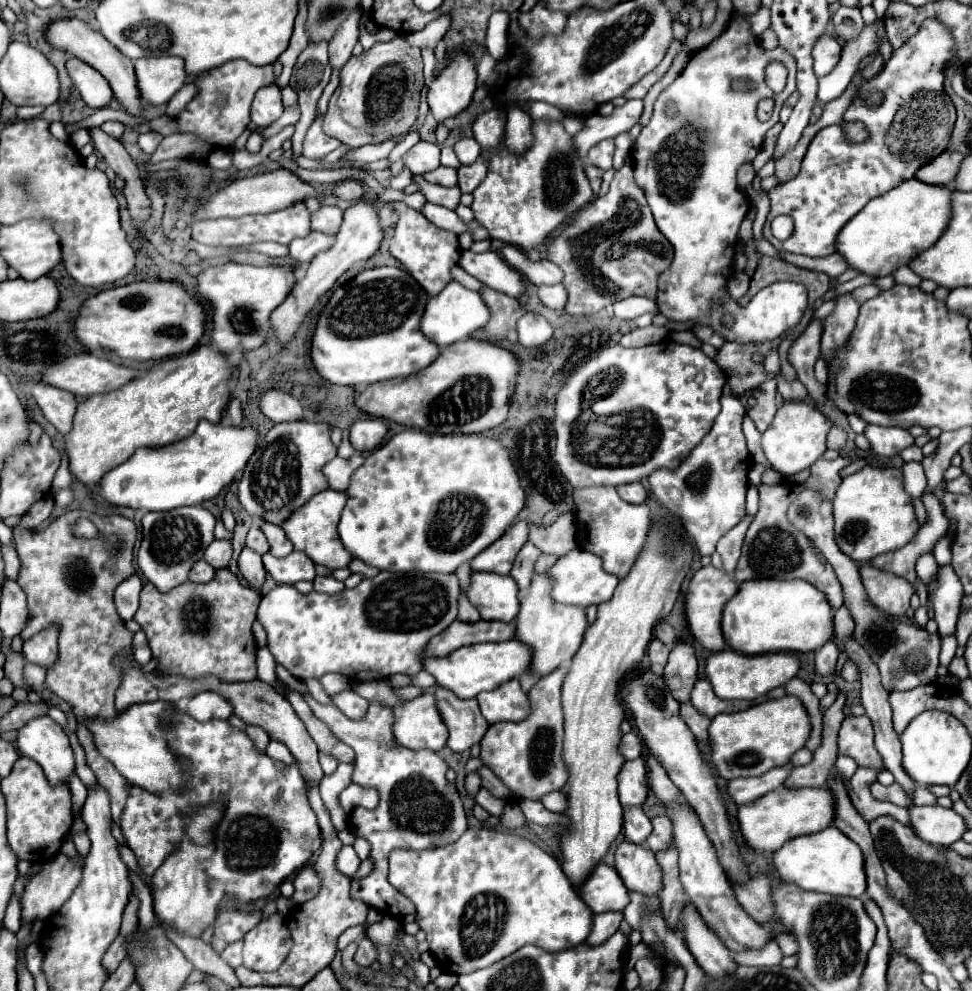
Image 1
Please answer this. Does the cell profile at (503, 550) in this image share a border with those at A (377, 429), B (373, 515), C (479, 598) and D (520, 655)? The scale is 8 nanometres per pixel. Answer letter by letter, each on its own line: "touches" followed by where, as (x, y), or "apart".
A: apart
B: touches (494, 541)
C: touches (491, 572)
D: apart

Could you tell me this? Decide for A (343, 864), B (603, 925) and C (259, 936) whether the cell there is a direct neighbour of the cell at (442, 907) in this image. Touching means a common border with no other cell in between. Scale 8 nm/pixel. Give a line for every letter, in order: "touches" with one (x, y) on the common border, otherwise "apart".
A: apart
B: touches (590, 929)
C: apart

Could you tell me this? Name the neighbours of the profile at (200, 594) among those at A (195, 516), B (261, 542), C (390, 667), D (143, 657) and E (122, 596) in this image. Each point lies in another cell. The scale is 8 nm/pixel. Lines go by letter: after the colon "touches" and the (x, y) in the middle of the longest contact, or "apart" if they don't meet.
A: touches (167, 590)
B: apart
C: touches (257, 608)
D: touches (148, 642)
E: touches (139, 602)

